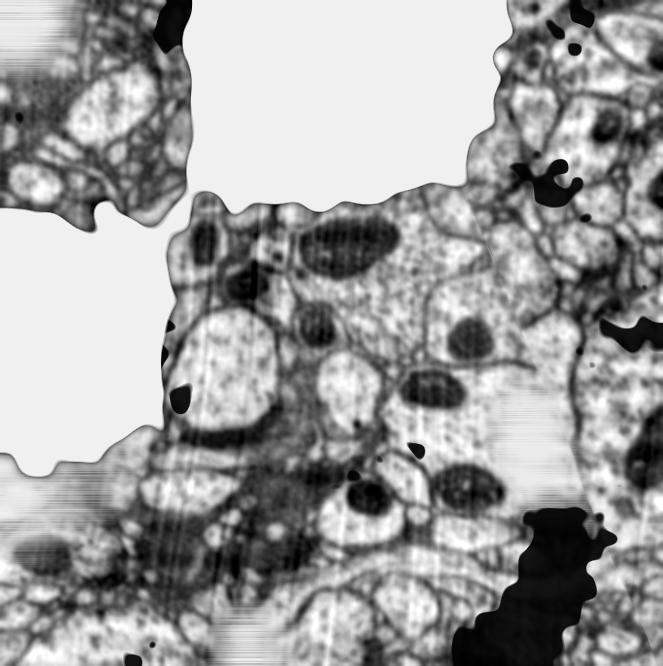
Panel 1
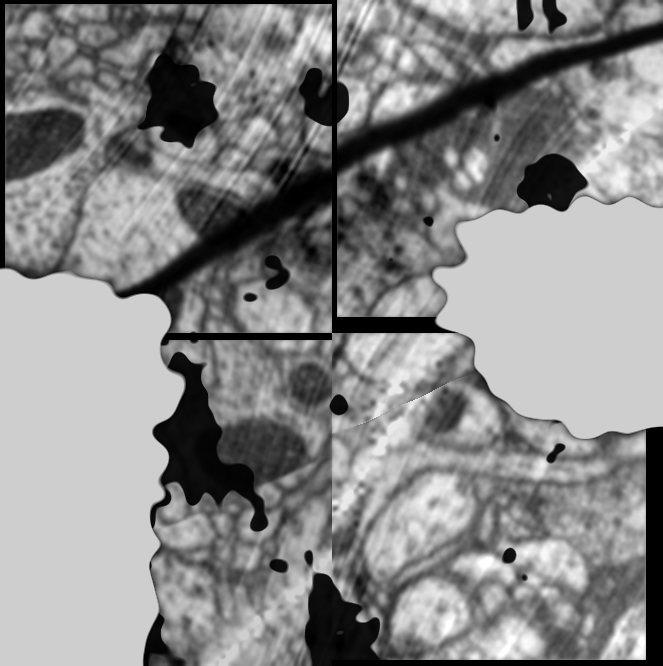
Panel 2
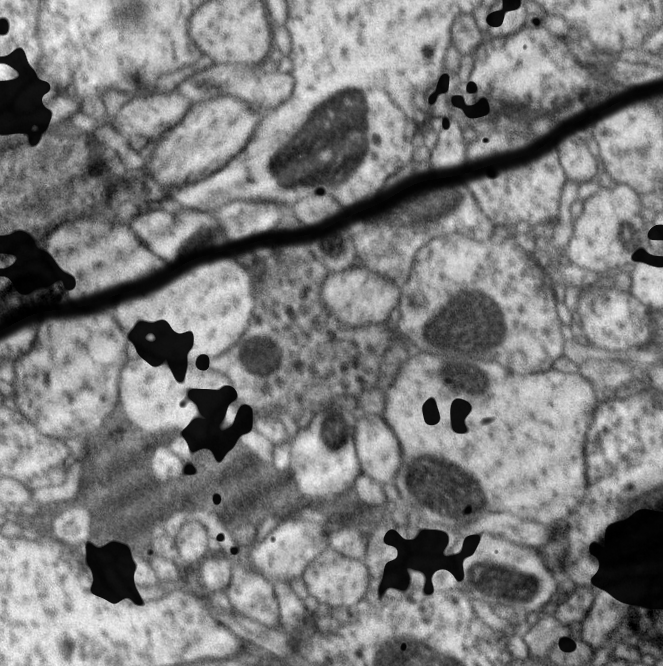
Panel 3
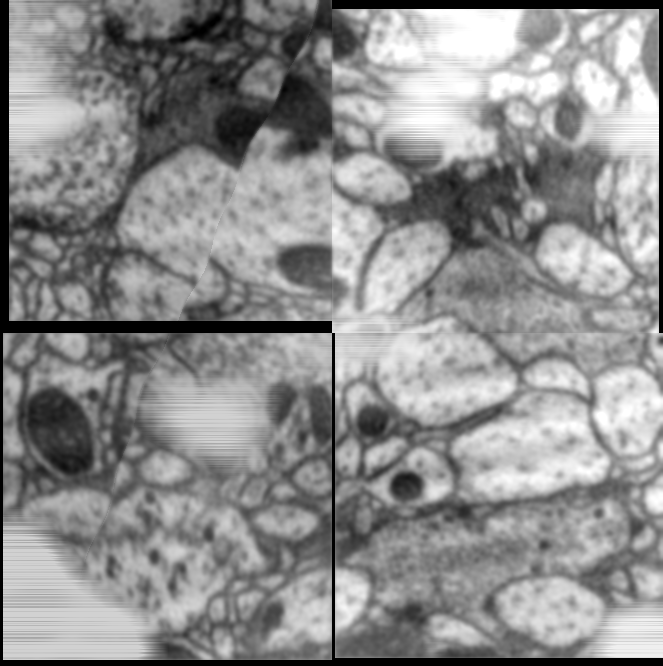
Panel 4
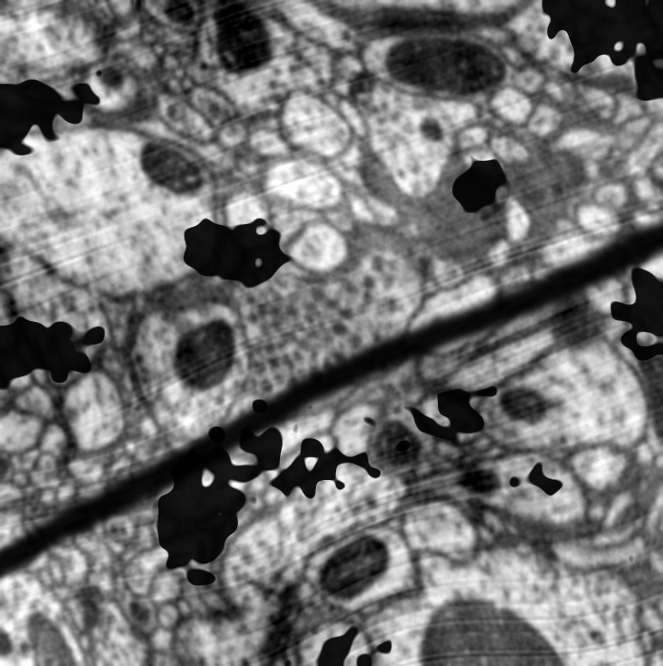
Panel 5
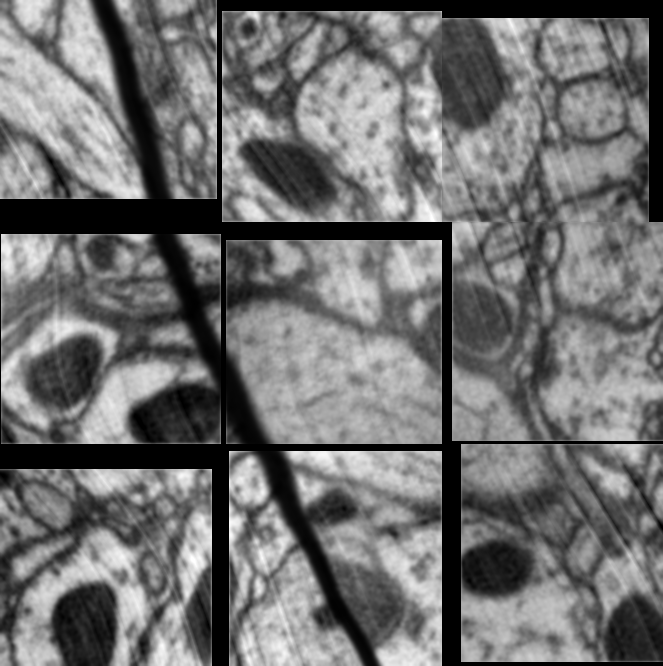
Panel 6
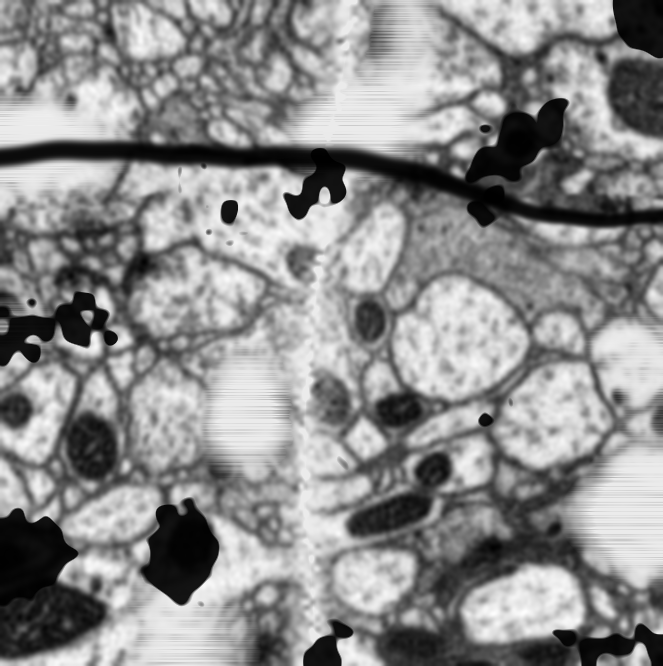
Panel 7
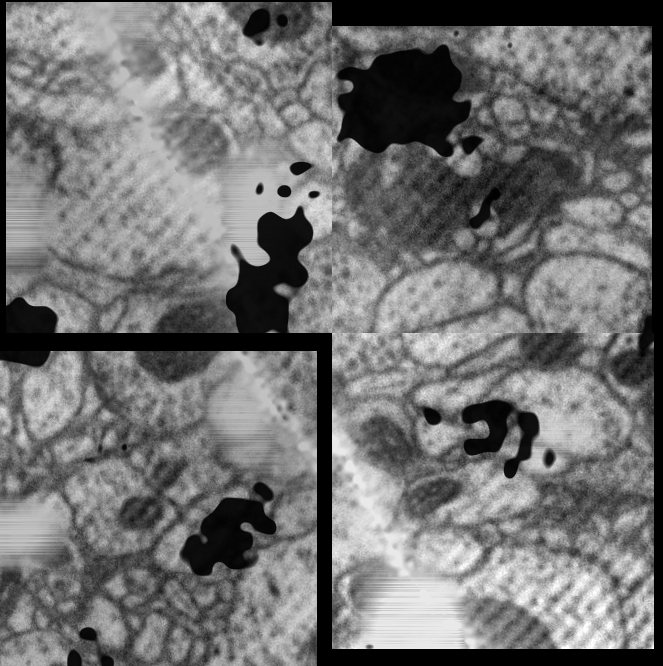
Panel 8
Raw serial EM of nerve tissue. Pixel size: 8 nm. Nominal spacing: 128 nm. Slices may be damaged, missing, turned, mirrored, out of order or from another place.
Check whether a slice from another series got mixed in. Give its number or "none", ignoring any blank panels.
6

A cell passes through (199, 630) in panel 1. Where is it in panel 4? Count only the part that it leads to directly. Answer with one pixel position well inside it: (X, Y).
(602, 93)

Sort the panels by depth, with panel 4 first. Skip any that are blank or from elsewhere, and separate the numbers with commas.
4, 7, 1, 2, 3, 8, 5

